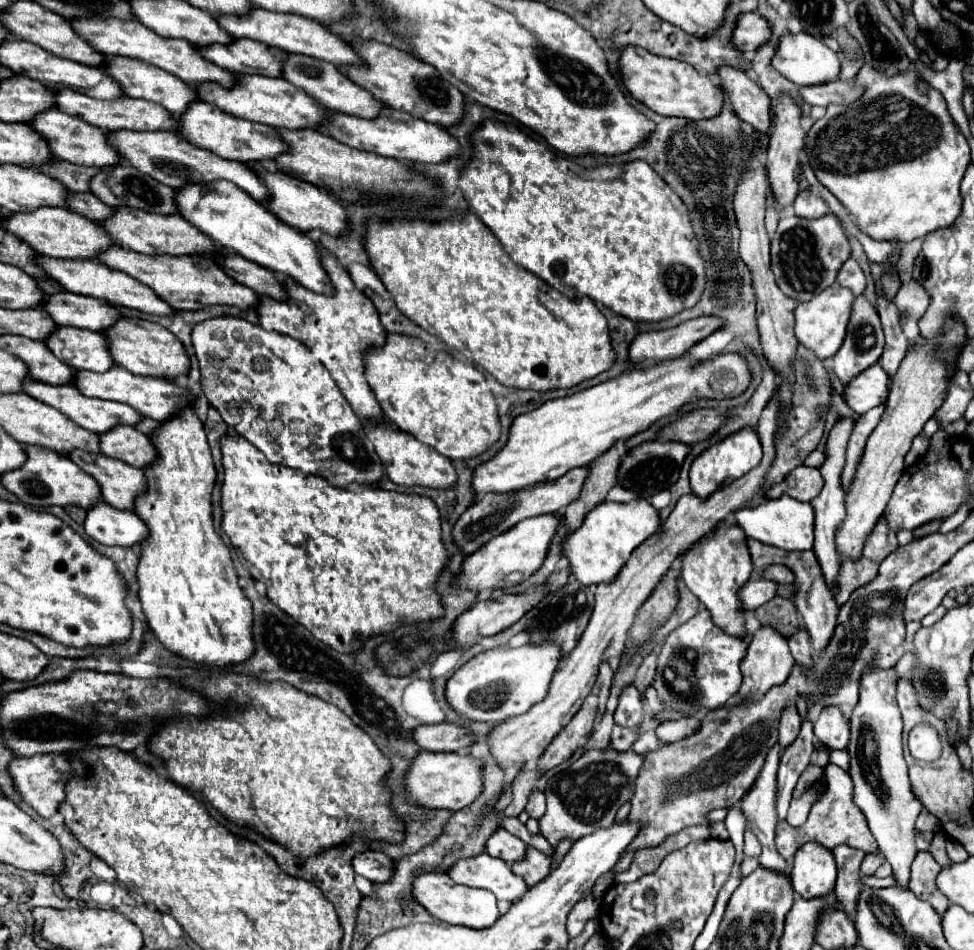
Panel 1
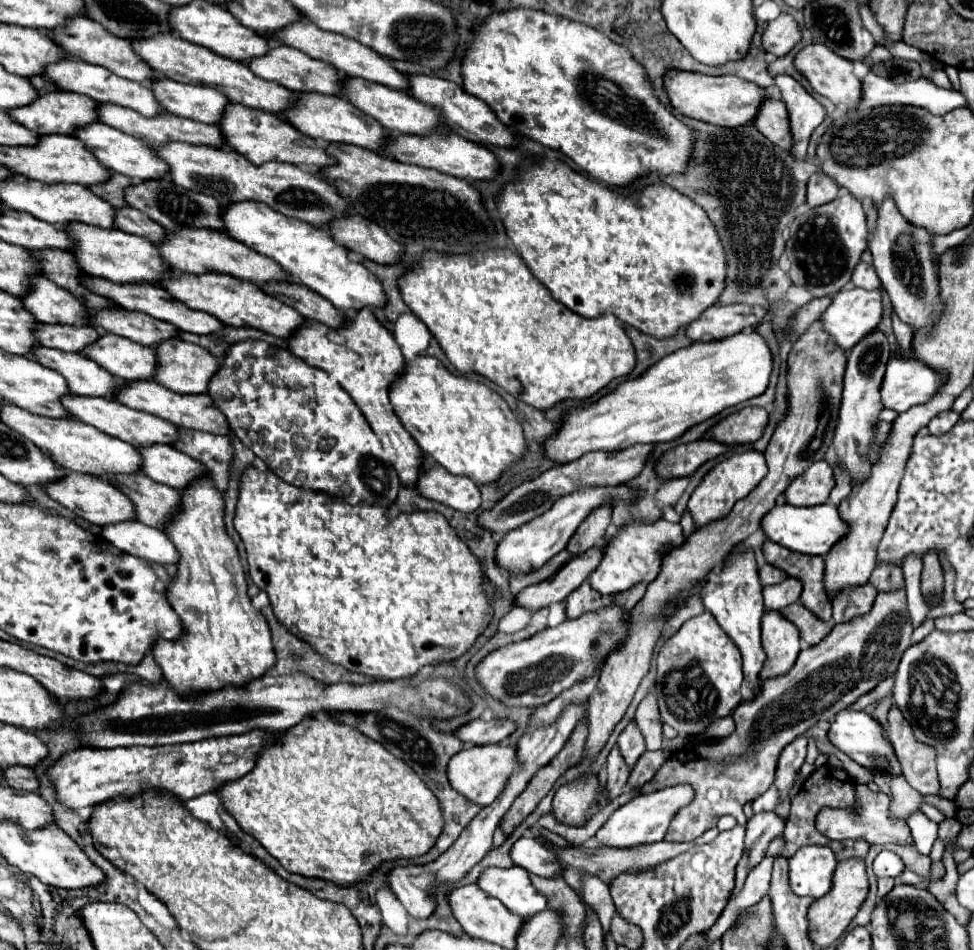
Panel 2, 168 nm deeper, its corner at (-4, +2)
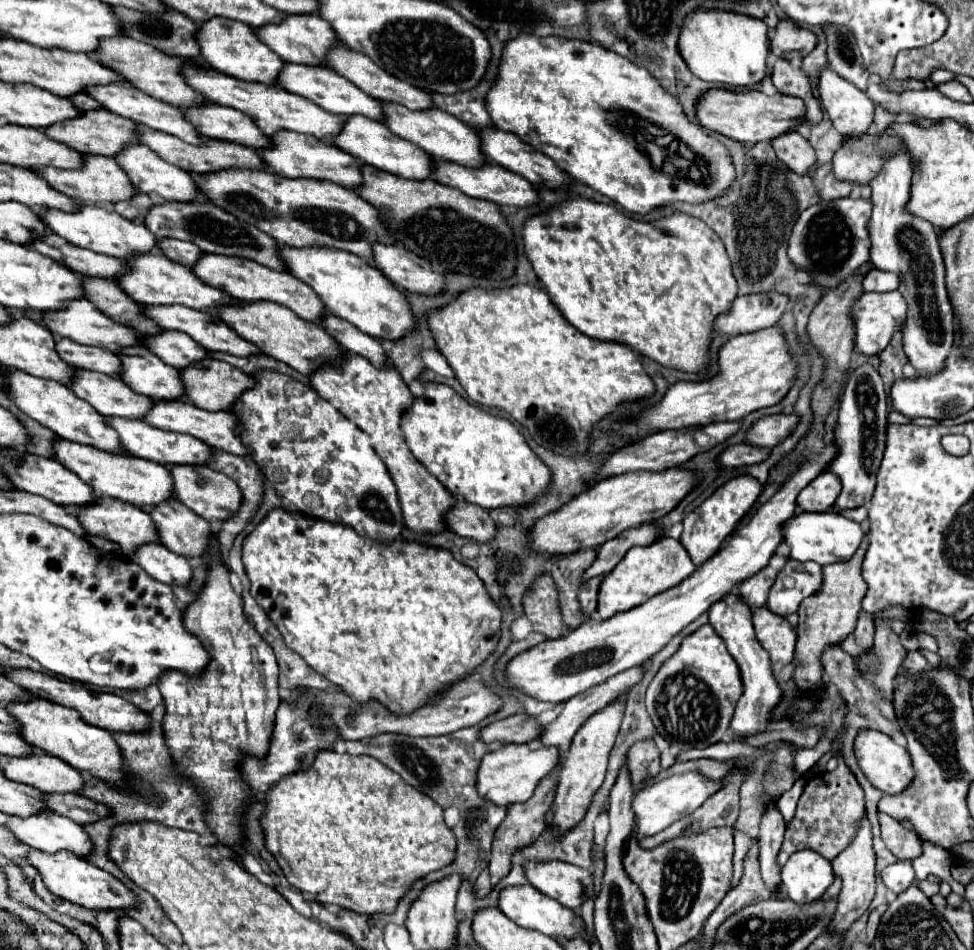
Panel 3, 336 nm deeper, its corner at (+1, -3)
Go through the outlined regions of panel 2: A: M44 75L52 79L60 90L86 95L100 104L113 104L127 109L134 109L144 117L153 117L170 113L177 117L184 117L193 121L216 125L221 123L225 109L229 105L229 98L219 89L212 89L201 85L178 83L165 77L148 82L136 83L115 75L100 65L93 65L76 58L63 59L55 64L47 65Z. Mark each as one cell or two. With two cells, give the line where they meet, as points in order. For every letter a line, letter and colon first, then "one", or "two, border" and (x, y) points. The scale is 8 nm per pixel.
A: two, border (148, 84), (154, 98), (166, 111)

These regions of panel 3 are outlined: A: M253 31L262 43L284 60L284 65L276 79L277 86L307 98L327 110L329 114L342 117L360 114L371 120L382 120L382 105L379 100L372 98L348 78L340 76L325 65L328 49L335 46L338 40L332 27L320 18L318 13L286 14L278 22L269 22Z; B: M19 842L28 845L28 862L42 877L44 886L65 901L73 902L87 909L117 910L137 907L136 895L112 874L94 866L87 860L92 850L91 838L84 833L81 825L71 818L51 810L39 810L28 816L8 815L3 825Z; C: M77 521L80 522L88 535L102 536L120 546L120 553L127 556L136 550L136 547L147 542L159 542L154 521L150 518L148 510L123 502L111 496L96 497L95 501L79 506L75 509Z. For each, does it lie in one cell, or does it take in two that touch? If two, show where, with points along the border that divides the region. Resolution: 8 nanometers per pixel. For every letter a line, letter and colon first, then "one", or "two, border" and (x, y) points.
A: two, border (284, 61), (304, 63), (324, 65)
B: two, border (30, 848), (36, 848), (49, 853), (54, 853), (60, 849), (68, 849), (86, 859)
C: one

